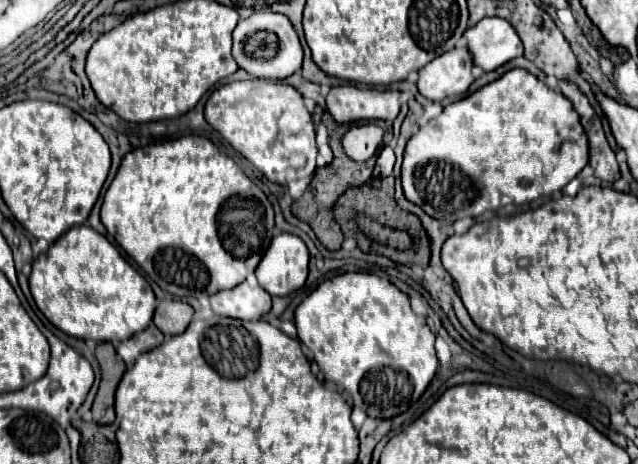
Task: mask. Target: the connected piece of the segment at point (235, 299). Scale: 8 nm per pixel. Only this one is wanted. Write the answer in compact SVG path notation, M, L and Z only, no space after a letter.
M240 283L234 289L214 293L210 297L210 305L216 315L244 319L244 317L262 317L264 313L268 313L272 299L262 287Z

